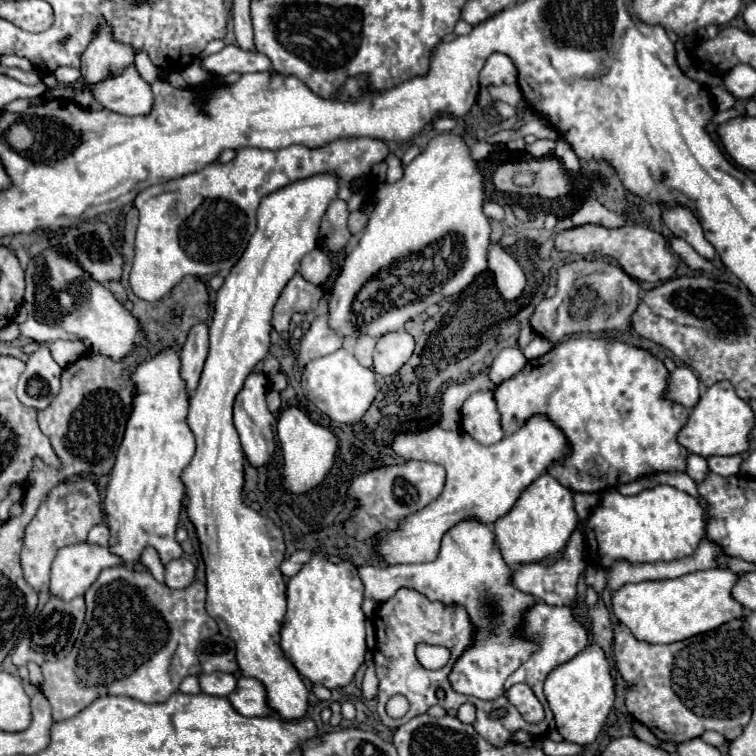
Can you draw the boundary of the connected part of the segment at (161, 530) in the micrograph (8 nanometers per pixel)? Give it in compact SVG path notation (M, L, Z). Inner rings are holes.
M168 347L168 349L160 351L160 353L156 353L154 357L150 357L150 359L146 359L146 361L138 363L136 369L132 371L132 383L134 383L134 389L136 389L136 393L134 393L134 397L132 397L132 415L128 417L128 427L126 427L126 431L124 431L124 439L122 439L122 443L120 443L120 451L118 451L118 455L116 455L116 463L114 463L112 471L110 471L110 483L108 483L106 497L104 497L104 513L106 513L108 527L110 527L110 549L112 549L112 553L120 555L126 565L130 565L130 567L134 567L134 569L142 569L142 565L140 565L140 553L142 553L142 549L148 547L148 545L152 545L152 547L160 553L160 559L162 559L164 565L166 565L168 561L172 561L172 559L180 559L180 557L182 557L182 547L180 547L178 541L176 541L176 523L178 523L178 519L180 519L182 499L184 499L184 483L182 483L182 479L180 479L180 473L182 473L182 469L190 463L190 459L192 459L192 455L194 455L194 435L192 435L192 431L190 431L190 427L188 427L188 423L186 423L188 391L186 391L184 379L180 377L180 351L178 351L178 349Z

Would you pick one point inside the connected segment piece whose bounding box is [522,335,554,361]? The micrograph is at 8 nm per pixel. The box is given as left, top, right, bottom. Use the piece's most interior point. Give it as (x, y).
(539, 346)

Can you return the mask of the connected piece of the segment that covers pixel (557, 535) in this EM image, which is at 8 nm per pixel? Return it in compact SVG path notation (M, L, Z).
M546 473L526 487L504 517L494 521L494 541L502 553L502 559L510 567L516 563L536 563L562 551L576 525L578 515L574 511L572 491L562 487L552 475Z

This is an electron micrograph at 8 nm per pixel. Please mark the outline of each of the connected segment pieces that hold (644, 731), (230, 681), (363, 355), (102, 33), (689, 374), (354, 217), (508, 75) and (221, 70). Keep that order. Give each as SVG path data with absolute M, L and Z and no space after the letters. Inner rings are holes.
M630 721L630 723L632 723L632 729L634 729L634 733L636 733L638 739L642 739L642 741L646 741L646 743L652 743L654 747L660 745L660 741L652 735L652 731L650 731L648 727L644 727L644 725L638 723L638 721Z
M216 671L210 675L202 673L198 679L200 679L202 693L208 693L208 695L226 697L236 689L236 677L230 673L222 673L222 671Z
M360 335L354 341L354 357L364 365L364 367L372 367L372 351L374 351L376 339L368 337L368 335Z
M100 25L96 39L88 45L88 49L82 53L82 89L88 85L96 85L110 75L124 73L126 67L134 63L134 51L132 47L118 43L112 39L110 27Z
M678 365L676 371L668 373L666 399L680 403L686 409L692 409L700 399L700 383L694 371L688 365Z
M362 211L350 213L350 217L348 217L348 229L350 229L352 235L360 233L364 229L364 225L366 225L366 215Z
M492 53L480 71L480 85L506 85L516 83L518 71L512 59L504 53Z
M226 45L220 53L200 57L200 67L212 75L228 75L228 73L258 73L270 71L270 59L262 53L250 53L236 45Z

